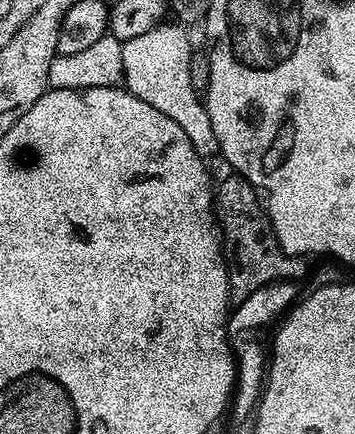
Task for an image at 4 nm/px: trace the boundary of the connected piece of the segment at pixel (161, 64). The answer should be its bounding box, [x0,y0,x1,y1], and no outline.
[122,23,219,159]

